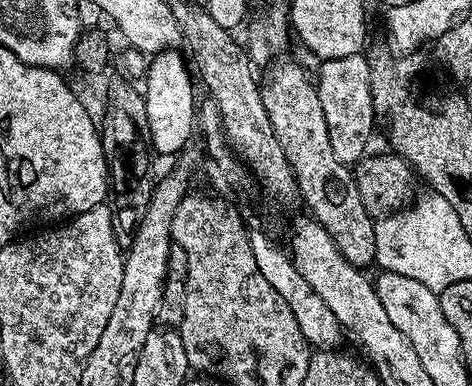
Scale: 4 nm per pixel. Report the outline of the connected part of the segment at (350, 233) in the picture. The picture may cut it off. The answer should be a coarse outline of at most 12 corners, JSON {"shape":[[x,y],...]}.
{"shape":[[288,58],[261,98],[313,219],[374,265],[376,221],[337,162],[319,90]]}

